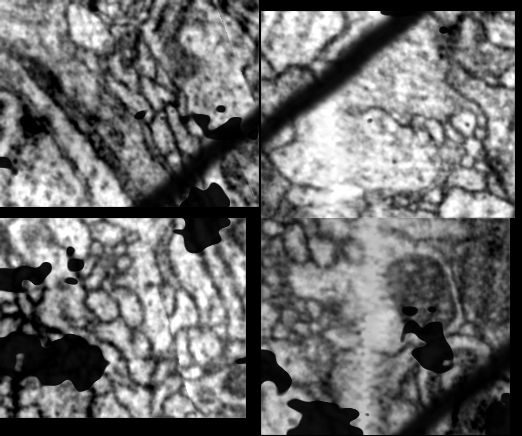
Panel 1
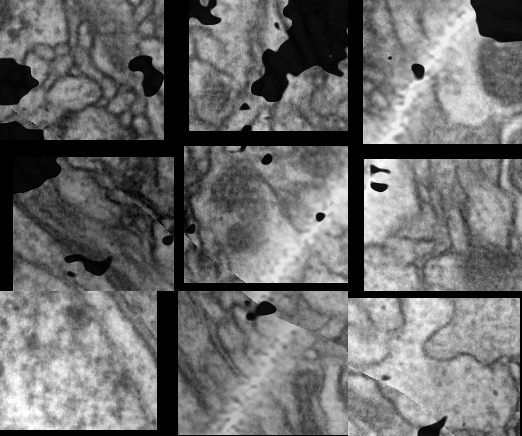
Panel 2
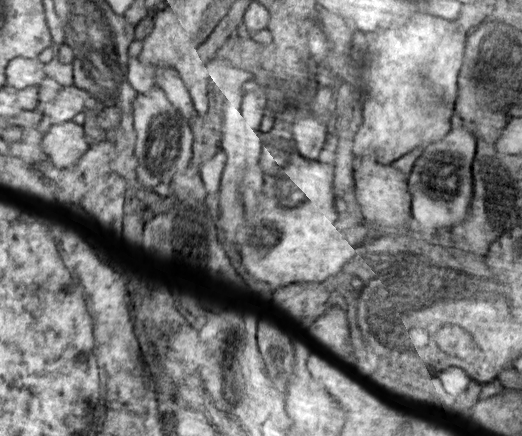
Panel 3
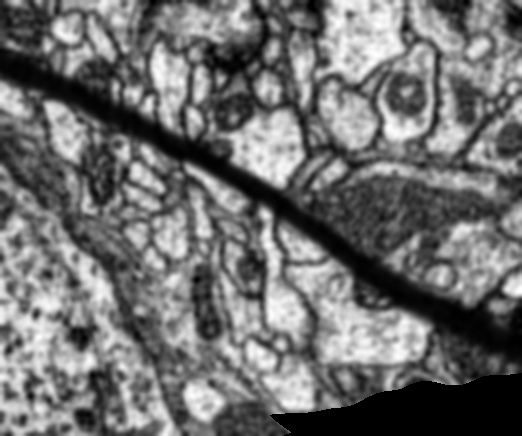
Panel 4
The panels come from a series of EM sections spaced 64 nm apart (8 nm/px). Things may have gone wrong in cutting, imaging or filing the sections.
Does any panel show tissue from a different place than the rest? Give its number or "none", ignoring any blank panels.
none

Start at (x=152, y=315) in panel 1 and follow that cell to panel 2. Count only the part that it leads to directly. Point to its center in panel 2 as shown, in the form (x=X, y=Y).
(x=228, y=10)

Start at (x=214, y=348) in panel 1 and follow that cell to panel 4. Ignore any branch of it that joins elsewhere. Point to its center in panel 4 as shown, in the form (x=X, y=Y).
(x=195, y=122)

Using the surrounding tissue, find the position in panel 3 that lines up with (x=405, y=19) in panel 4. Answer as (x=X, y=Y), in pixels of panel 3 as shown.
(x=453, y=96)

